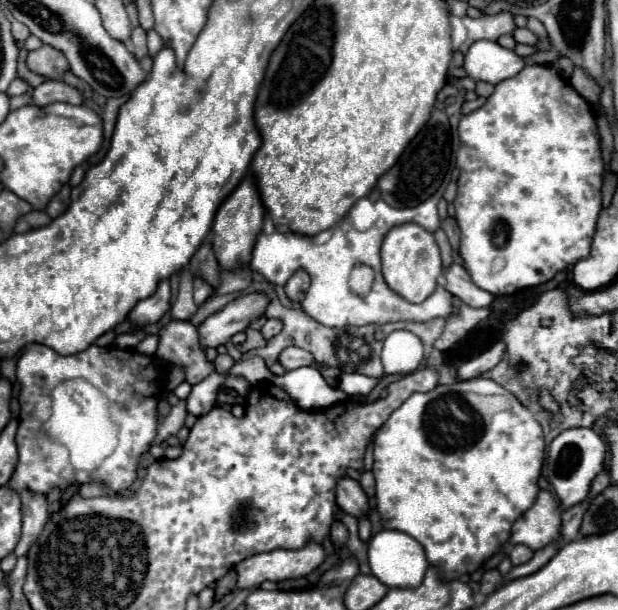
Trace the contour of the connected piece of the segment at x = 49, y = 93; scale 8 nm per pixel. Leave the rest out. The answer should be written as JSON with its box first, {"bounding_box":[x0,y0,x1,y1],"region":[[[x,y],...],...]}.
{"bounding_box":[31,81,83,107],"region":[[[43,81],[39,87],[33,89],[31,105],[45,107],[51,103],[69,103],[69,105],[81,105],[83,97],[77,89],[69,87],[63,81]]]}

